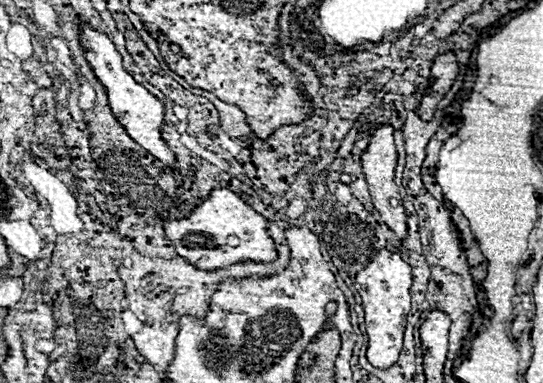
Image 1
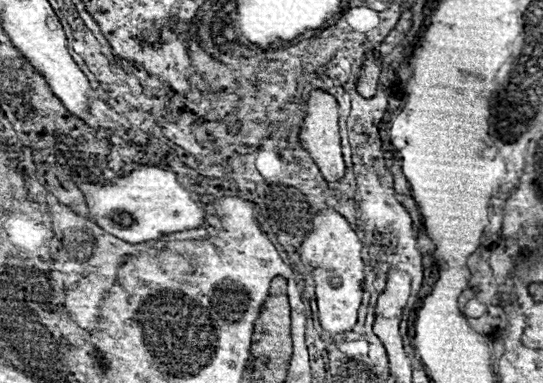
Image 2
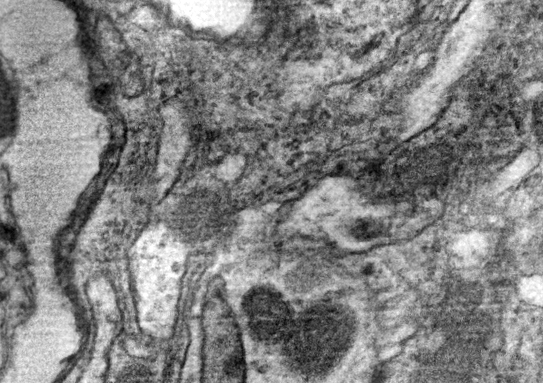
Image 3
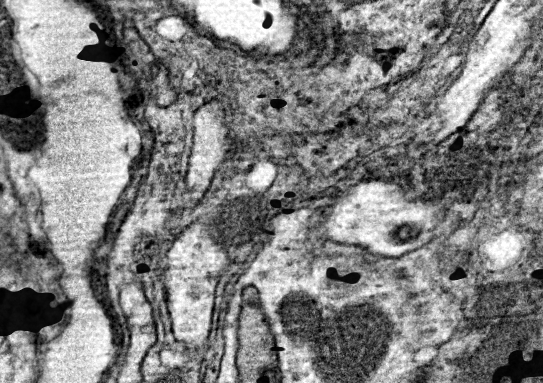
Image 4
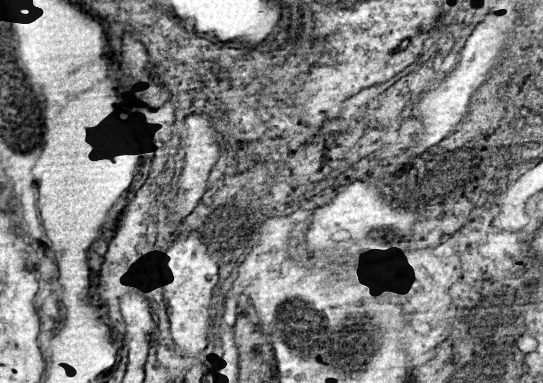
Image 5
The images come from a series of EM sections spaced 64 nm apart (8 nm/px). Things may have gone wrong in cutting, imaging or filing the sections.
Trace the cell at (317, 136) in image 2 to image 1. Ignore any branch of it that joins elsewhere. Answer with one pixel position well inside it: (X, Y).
(378, 161)

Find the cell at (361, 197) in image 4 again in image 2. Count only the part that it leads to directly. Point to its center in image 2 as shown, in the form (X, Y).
(146, 203)

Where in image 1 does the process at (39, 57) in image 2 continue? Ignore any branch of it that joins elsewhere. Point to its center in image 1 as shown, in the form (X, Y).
(131, 103)

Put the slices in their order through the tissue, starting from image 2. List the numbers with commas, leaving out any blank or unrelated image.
2, 4, 3, 5, 1

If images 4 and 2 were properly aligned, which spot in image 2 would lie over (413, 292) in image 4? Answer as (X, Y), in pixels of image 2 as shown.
(116, 278)

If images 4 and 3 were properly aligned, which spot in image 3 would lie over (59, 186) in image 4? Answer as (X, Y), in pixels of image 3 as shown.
(29, 172)

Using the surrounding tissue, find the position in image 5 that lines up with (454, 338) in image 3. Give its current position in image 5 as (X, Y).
(489, 341)

